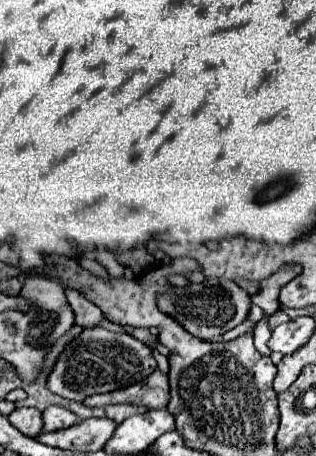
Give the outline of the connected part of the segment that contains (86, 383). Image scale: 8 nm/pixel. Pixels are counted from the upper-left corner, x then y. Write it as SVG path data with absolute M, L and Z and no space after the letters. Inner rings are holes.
M89 328L83 330L79 338L69 342L67 348L69 352L59 358L55 370L47 380L49 390L67 400L83 402L87 396L93 394L121 390L145 380L151 372L157 370L153 350L147 344L135 340L131 334L117 334L105 328Z

